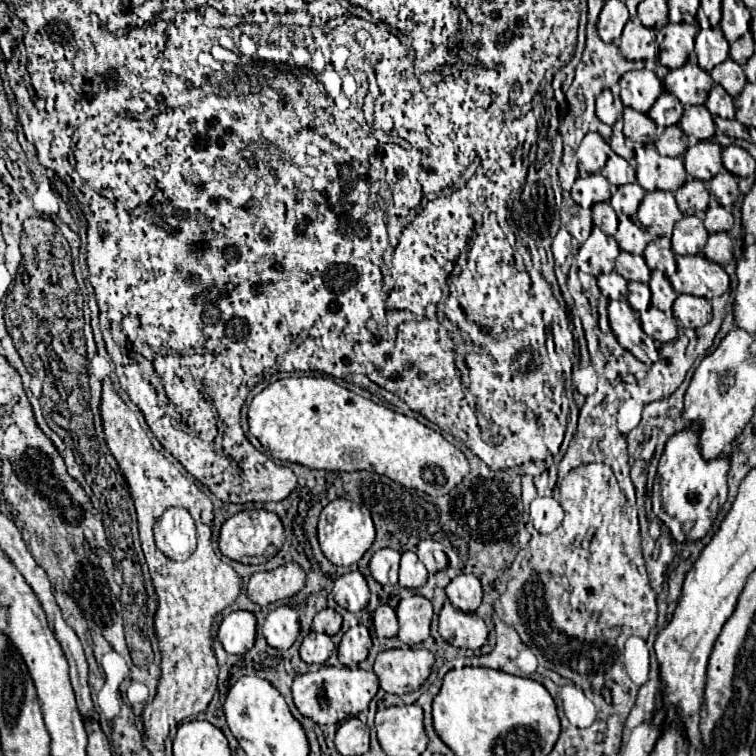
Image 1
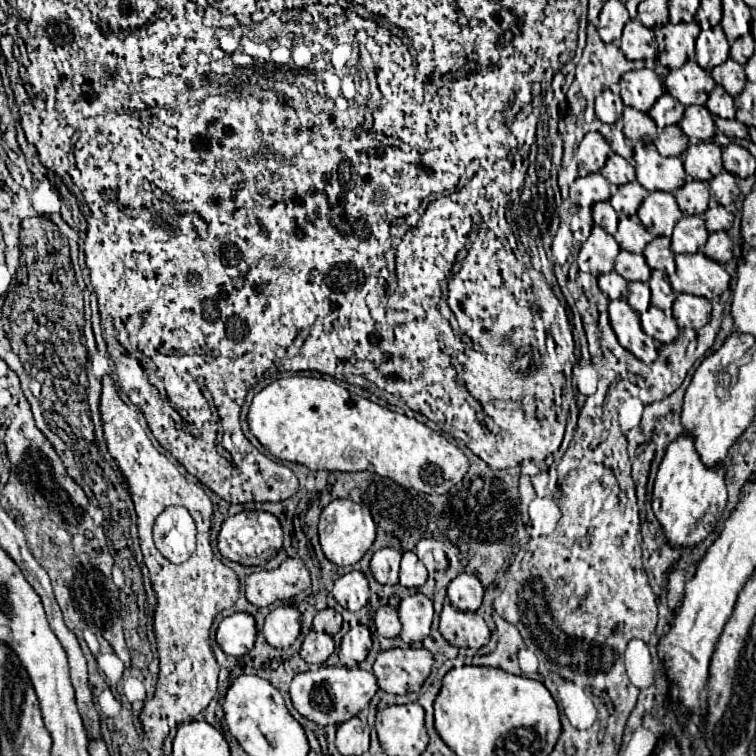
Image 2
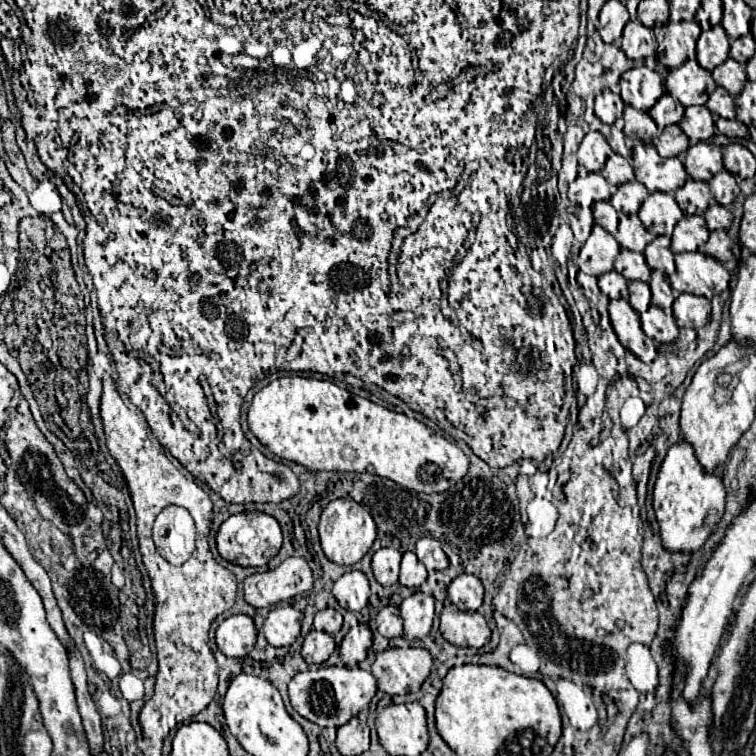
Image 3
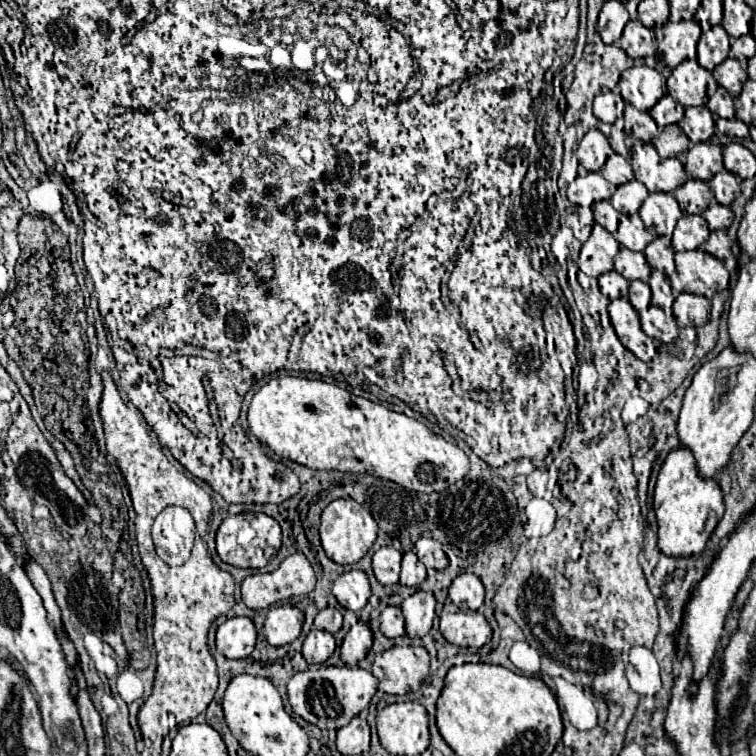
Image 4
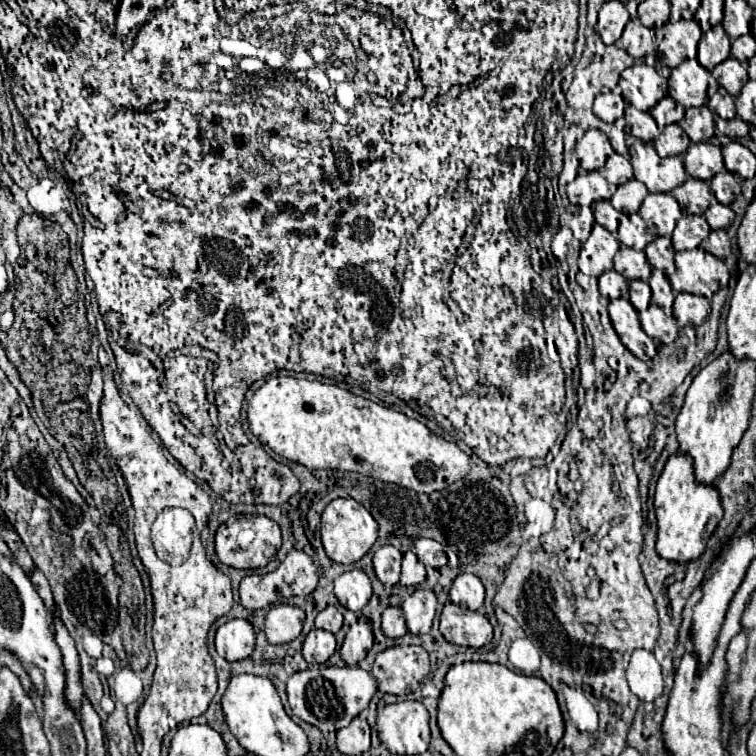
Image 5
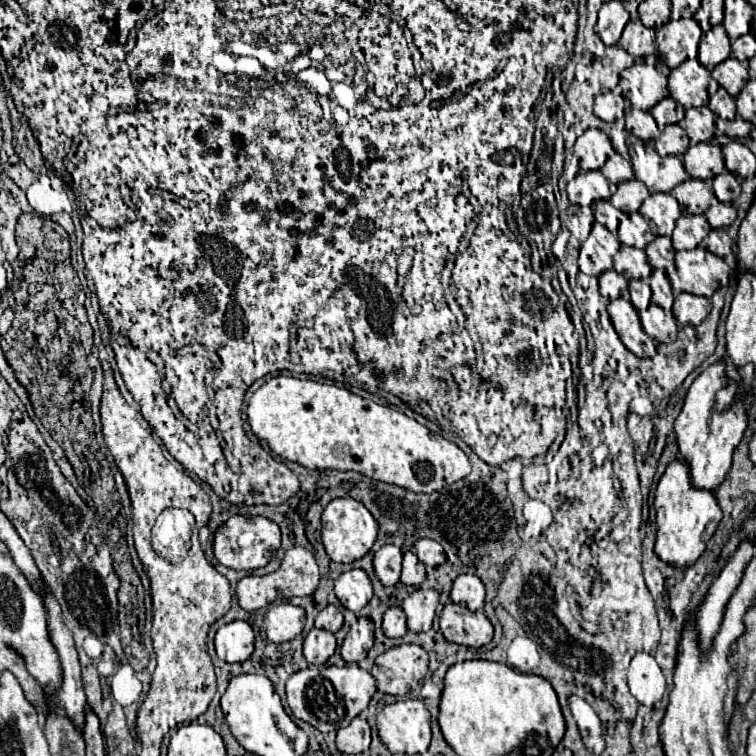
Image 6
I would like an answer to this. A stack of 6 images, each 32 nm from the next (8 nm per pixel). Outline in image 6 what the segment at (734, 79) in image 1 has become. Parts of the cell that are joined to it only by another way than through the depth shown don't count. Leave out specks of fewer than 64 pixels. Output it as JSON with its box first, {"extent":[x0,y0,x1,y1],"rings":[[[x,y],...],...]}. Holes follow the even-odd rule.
{"extent":[712,58,748,96],"rings":[[[728,58],[724,62],[720,62],[714,70],[712,70],[712,78],[716,78],[716,82],[728,90],[728,94],[738,96],[738,92],[742,90],[742,86],[748,82],[748,70],[736,60],[736,58]]]}

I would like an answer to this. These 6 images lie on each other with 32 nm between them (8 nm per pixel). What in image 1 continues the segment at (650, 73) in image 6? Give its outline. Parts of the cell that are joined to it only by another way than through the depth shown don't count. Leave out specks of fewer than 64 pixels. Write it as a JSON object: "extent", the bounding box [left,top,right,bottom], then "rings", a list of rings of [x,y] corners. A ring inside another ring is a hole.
{"extent":[620,70,662,112],"rings":[[[632,70],[620,78],[620,98],[624,106],[638,112],[648,112],[656,98],[662,94],[662,84],[658,76],[650,70]]]}

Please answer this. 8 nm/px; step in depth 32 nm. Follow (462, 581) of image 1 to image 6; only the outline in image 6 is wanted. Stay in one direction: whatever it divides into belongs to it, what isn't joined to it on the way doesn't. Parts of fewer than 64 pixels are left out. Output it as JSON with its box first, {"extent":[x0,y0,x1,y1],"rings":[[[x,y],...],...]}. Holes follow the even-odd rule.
{"extent":[450,574,484,610],"rings":[[[460,574],[450,590],[454,604],[468,606],[470,610],[480,610],[484,606],[484,584],[474,574]]]}

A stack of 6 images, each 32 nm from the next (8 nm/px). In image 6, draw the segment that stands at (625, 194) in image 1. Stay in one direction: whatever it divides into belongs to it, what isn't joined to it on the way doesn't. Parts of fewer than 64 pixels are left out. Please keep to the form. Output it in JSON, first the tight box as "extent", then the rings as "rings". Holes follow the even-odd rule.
{"extent":[610,178,650,214],"rings":[[[632,178],[632,180],[624,182],[624,184],[618,184],[618,190],[610,198],[610,202],[612,202],[614,208],[630,214],[630,212],[636,212],[640,208],[640,204],[644,202],[644,198],[648,194],[650,194],[648,188],[640,180]]]}

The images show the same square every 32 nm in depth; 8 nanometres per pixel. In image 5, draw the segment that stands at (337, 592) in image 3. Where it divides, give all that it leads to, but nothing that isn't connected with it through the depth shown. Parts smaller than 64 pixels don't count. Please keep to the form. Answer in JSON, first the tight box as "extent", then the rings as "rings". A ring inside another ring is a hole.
{"extent":[334,570,372,612],"rings":[[[350,570],[334,580],[334,594],[344,608],[358,612],[368,604],[372,586],[362,570]]]}

